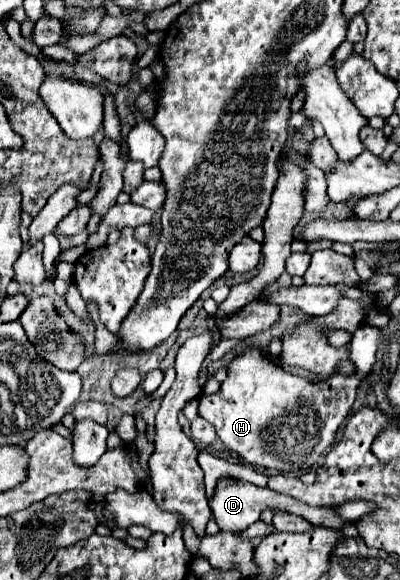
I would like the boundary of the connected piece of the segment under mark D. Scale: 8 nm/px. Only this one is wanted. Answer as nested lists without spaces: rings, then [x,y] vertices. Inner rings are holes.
[[[219,479],[219,483],[215,485],[215,493],[209,499],[209,507],[211,507],[211,513],[213,513],[219,529],[231,529],[233,533],[245,531],[249,525],[259,521],[259,517],[265,509],[273,509],[275,513],[277,511],[295,513],[295,515],[305,517],[313,525],[325,525],[325,527],[331,527],[331,529],[341,529],[341,525],[345,523],[331,507],[311,507],[307,503],[301,503],[297,499],[275,493],[267,487],[257,487],[257,485],[253,485],[249,481],[241,481],[241,479]]]

